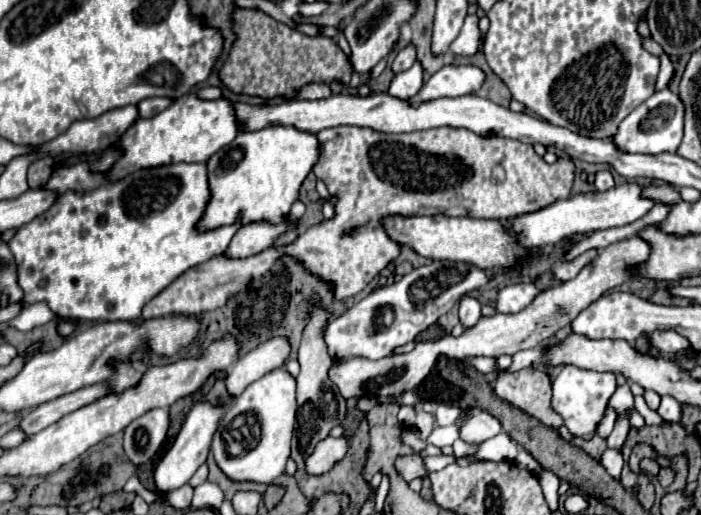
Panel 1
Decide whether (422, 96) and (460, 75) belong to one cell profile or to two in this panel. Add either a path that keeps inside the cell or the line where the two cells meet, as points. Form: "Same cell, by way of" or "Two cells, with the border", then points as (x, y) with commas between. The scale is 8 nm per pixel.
Same cell, by way of (441, 90)

